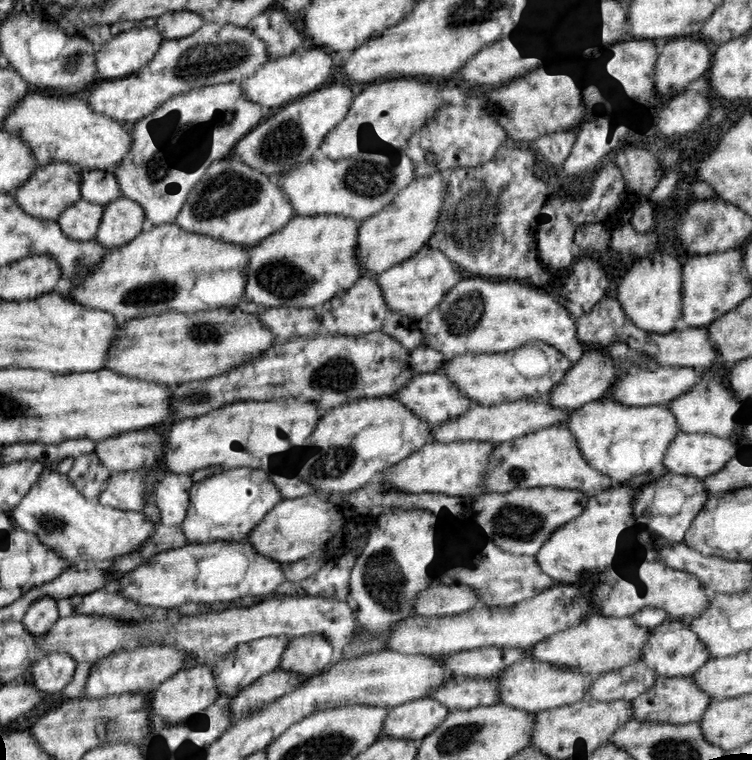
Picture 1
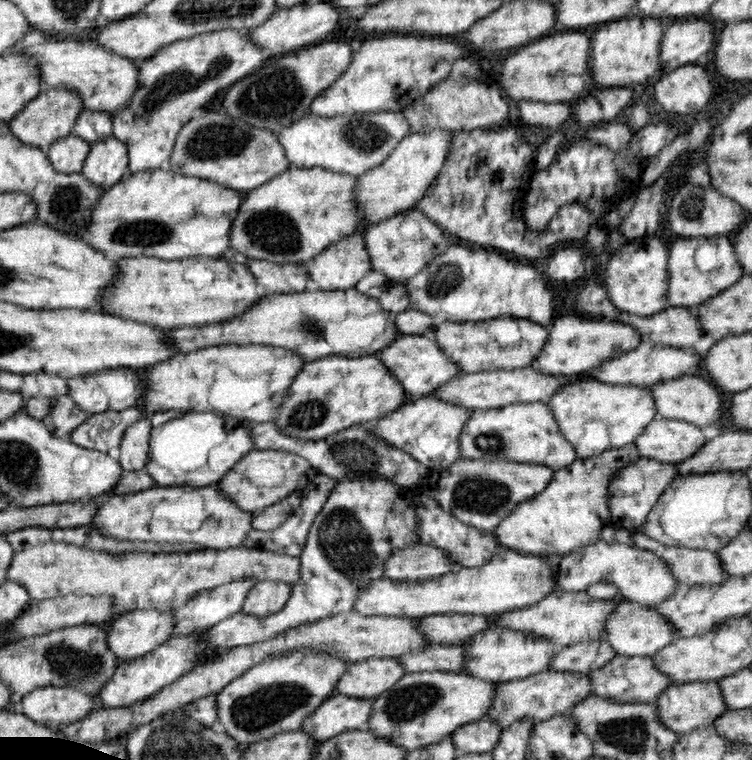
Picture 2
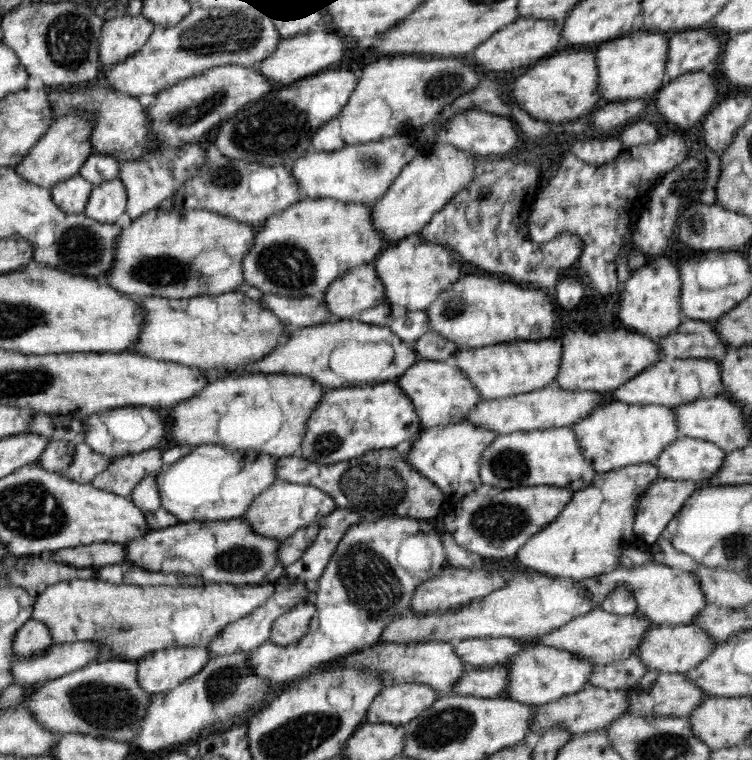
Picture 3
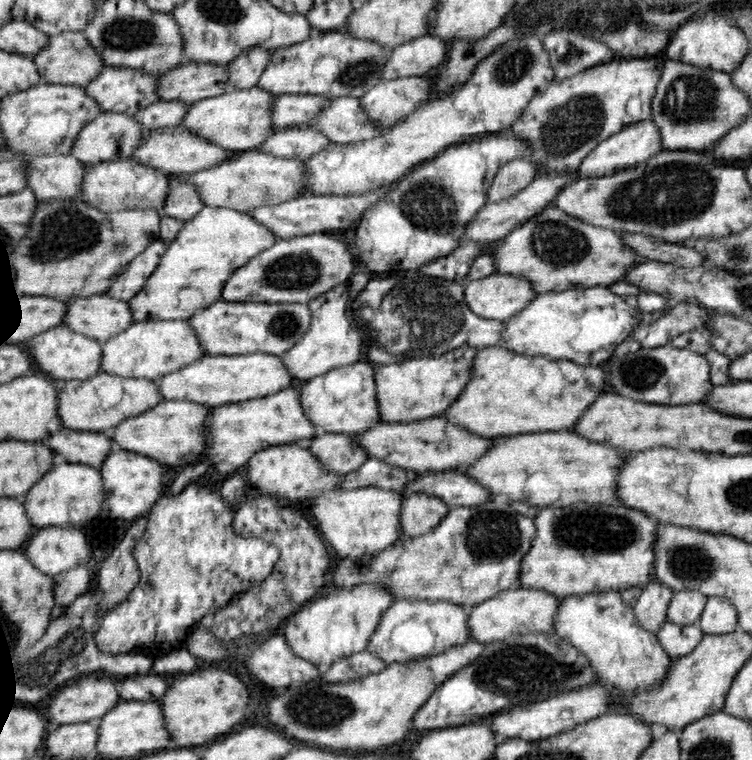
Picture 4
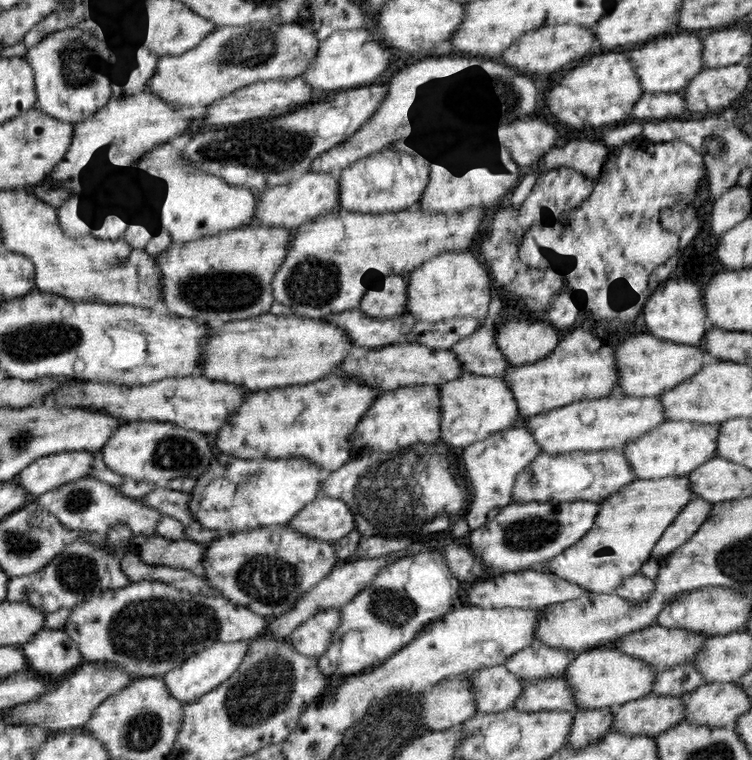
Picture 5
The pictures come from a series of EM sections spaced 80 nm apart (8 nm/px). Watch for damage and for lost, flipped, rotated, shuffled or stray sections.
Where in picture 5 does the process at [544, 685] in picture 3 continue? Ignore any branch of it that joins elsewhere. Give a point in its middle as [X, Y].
[603, 679]

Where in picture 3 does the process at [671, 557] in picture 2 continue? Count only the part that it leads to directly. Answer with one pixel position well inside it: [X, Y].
[723, 588]

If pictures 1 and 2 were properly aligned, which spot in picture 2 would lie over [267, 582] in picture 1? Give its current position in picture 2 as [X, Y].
[225, 531]

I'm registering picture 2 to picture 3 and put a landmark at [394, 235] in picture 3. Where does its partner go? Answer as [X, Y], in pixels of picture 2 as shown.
[390, 207]

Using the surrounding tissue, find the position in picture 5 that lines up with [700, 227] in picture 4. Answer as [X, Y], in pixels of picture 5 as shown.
[119, 602]

